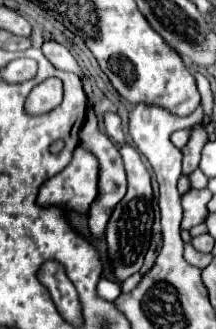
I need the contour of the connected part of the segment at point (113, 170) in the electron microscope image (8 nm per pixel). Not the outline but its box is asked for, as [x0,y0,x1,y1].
[81,108,127,238]

